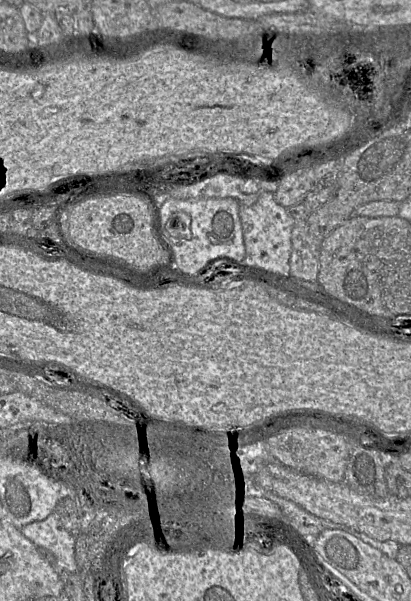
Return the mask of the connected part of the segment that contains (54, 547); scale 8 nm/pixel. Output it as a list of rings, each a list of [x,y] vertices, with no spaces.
[[[51,513],[45,520],[29,523],[20,530],[37,547],[47,549],[55,556],[59,576],[60,572],[77,572],[76,537],[64,528],[56,513]]]

